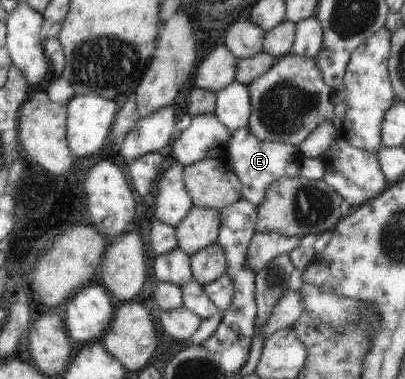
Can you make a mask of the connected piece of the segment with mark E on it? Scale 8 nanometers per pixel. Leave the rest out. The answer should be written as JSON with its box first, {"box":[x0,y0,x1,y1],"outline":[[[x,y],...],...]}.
{"box":[225,129,304,207],"outline":[[[236,129],[231,133],[227,143],[225,159],[242,183],[242,197],[258,207],[263,202],[266,189],[273,181],[278,178],[300,175],[299,169],[304,155],[298,150],[298,146],[284,144],[280,141],[261,141],[247,129]]]}

